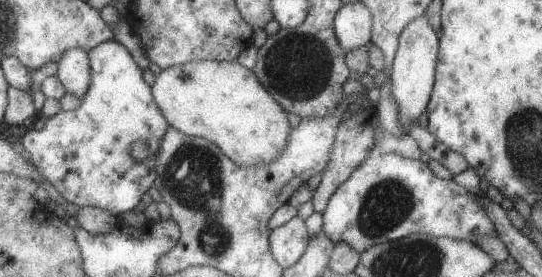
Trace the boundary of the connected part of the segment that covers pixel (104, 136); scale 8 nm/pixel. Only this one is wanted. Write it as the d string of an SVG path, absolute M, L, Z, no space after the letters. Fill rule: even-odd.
M116 39L89 53L93 85L83 98L82 107L78 110L62 109L59 114L46 120L43 130L30 130L23 142L37 169L68 202L77 204L80 208L93 206L109 210L119 216L142 208L148 191L152 186L157 186L161 143L170 126L155 99L152 85L144 77L144 69L125 44ZM139 140L145 140L152 151L152 156L146 162L138 162L132 156L133 144Z

